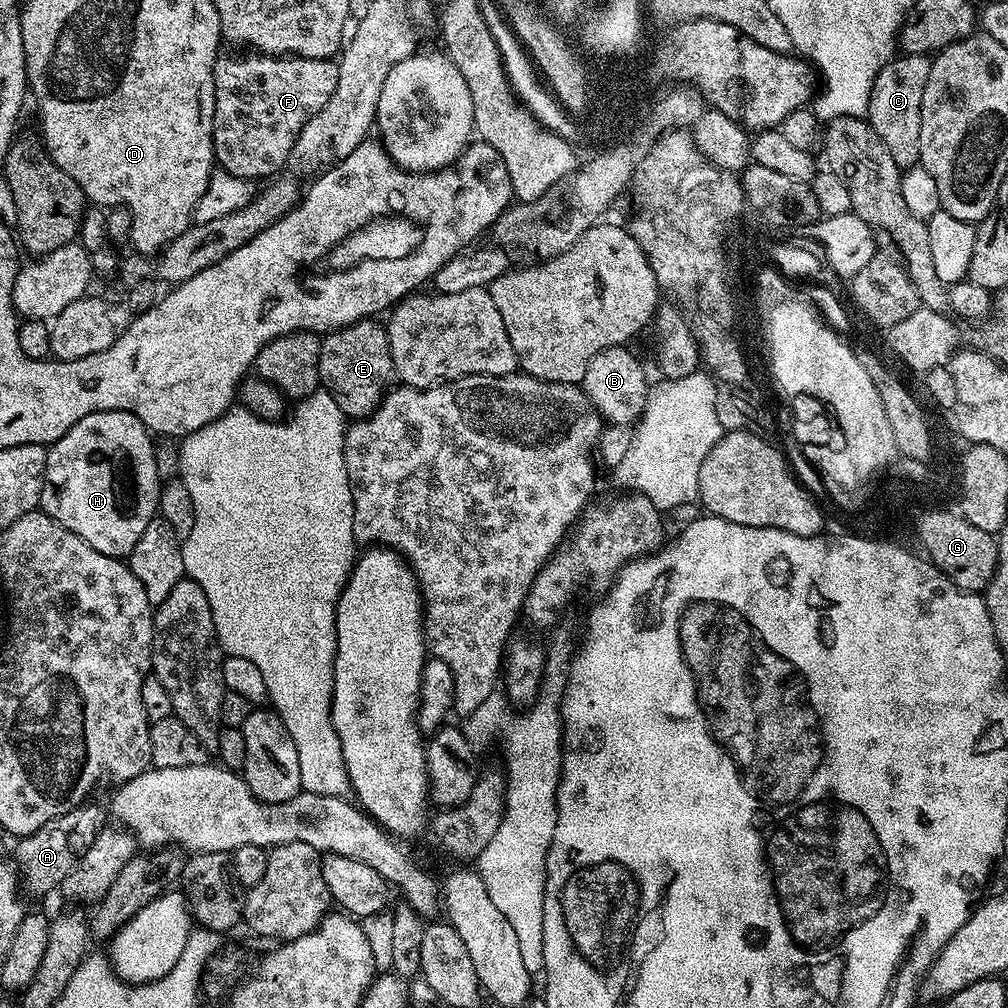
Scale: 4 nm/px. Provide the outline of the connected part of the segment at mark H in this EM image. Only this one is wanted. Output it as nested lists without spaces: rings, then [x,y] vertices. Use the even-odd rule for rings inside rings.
[[[91,412],[86,414],[58,442],[47,449],[44,467],[44,485],[40,495],[40,508],[53,516],[66,530],[78,534],[82,542],[94,546],[98,554],[127,558],[138,546],[146,526],[157,519],[160,507],[160,468],[152,457],[152,440],[144,423],[134,414],[123,412]]]

